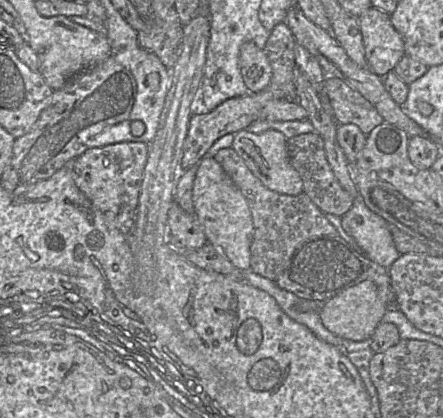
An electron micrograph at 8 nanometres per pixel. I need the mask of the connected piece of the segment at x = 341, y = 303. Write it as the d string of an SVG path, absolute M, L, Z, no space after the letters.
M365 280L327 300L319 314L323 325L335 336L346 340L363 341L372 337L385 312L391 307L378 286L370 280Z

